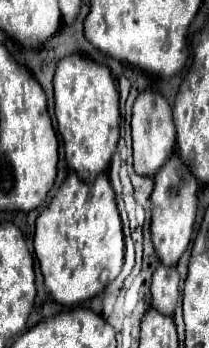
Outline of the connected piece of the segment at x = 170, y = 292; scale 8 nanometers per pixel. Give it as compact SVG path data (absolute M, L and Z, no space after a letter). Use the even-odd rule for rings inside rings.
M158 261L158 267L152 277L152 307L156 307L164 315L172 315L176 309L176 301L180 295L180 279L174 265L162 265Z

